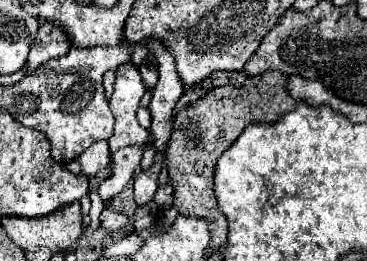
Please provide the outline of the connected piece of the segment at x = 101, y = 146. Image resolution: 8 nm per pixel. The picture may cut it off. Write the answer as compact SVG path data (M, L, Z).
M96 141L92 143L92 147L88 147L80 157L80 167L82 173L88 177L94 177L98 171L102 171L108 163L110 163L110 151L108 151L108 143L106 141Z

